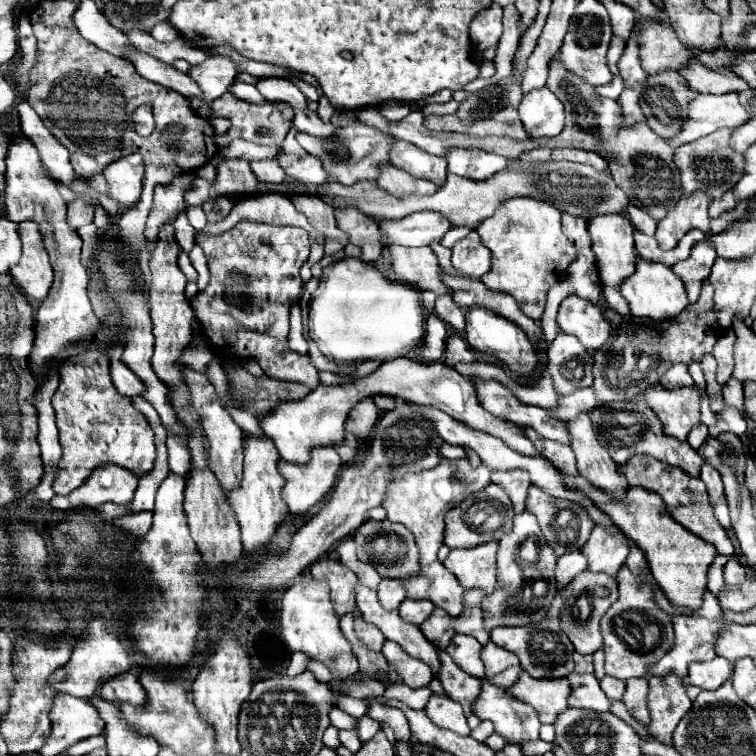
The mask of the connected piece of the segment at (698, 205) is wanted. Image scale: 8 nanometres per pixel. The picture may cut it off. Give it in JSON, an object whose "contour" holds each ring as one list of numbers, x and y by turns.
{"contour":[[703,191,687,193,679,199,677,205,673,205,663,221,657,225,657,241,661,249,673,249,679,239,689,231,689,229,699,229,703,233,709,231,709,195]]}

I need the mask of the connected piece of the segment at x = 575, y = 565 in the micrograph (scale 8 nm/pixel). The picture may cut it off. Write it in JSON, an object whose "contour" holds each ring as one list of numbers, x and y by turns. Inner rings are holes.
{"contour":[[579,549,567,551,565,555,559,557,557,567,555,567,555,581,557,581,557,589,563,589,565,585,571,583,571,579,587,569,587,559]]}

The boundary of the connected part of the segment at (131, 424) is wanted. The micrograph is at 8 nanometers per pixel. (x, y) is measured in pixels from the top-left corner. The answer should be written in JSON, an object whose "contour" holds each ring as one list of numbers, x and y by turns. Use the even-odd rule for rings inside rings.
{"contour":[[87,349,61,363,53,407,57,413,59,443,63,447,63,457,53,479,53,491,57,495,67,495,81,487,93,469,103,465,129,469,137,477,143,477,153,469,153,431,147,419,131,405,131,399,117,393,113,387,109,377,109,357,105,351]]}

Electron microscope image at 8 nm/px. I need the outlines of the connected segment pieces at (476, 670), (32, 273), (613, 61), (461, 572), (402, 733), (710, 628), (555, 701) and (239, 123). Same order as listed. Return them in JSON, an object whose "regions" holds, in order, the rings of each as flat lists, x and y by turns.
{"regions":[[[455,635,451,645,445,649,451,659,469,675,473,677,483,677,485,667,479,659,481,653,481,643,477,643,477,639,469,637,469,635]],[[33,221,19,223,19,235,23,241,23,255,9,273,27,299,41,303,53,283,53,269,43,247,43,235]],[[621,41,621,43,611,43,611,47,609,47,609,51,607,51,607,63,609,63,609,71,613,71,613,75,619,73,619,71,617,71,617,61,619,61,619,57,621,57,623,49,625,49,625,43]],[[483,543,471,549,453,549,443,565,457,577,463,589,483,589,491,593,497,585,495,577,495,555,497,543]],[[371,699,371,709,367,715,379,723,385,723,393,729,395,739,405,739,405,743,411,743,411,731,409,731,409,723,403,715,403,711,397,707,387,707,387,705,379,705,375,699]],[[677,615,671,619,675,629,675,643,665,653,663,659,651,665,649,675,665,677,677,673,677,677,687,677,687,665,691,661,709,661,715,657,715,637,725,625,723,621,709,621,701,617]],[[521,671,517,685,507,689,509,695,529,703,541,723,553,723,561,711,567,709,569,683,567,679,533,679,525,671]],[[225,93,219,99,211,101,211,107,213,107,213,117,225,117,231,121,231,127,227,129,225,137,217,139,219,147,227,147,227,135,233,139,241,137,241,139,247,139,247,141,253,141,259,145,281,145,293,125,293,109,287,103,265,101,265,103,257,105,257,103,237,99,233,93]]]}

